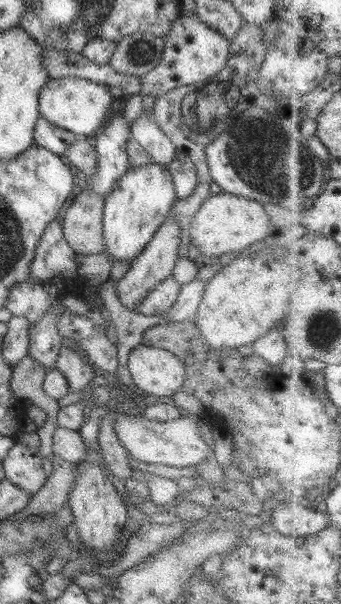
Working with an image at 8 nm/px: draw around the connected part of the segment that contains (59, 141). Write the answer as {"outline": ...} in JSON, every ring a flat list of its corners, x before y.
{"outline":[[38,115,37,122,33,127,34,145,42,147,51,153,61,155,67,146,77,140,77,135,61,127,57,128,48,123,41,115]]}

